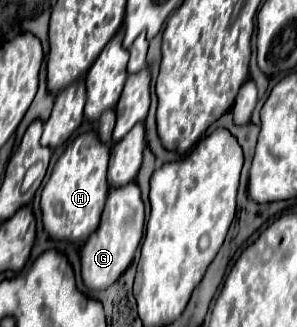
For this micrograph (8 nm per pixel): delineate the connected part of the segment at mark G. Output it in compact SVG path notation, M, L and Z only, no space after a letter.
M127 183L127 187L113 187L107 195L107 203L99 221L99 227L85 241L81 249L81 277L89 289L105 289L113 285L119 275L131 265L135 249L141 241L145 225L143 201L137 183Z

